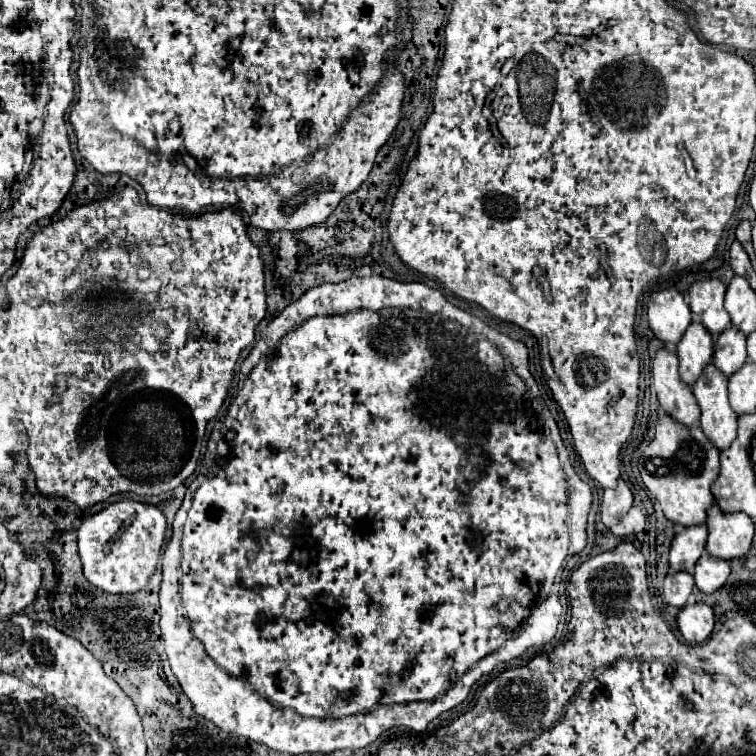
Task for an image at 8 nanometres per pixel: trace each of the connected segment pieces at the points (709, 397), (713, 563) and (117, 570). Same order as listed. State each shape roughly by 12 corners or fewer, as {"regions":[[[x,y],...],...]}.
{"regions":[[[709,364],[693,386],[717,450],[737,438],[727,376]],[[707,552],[695,566],[695,586],[703,594],[717,592],[729,564]],[[131,498],[77,530],[85,578],[135,594],[157,568],[167,518]]]}

